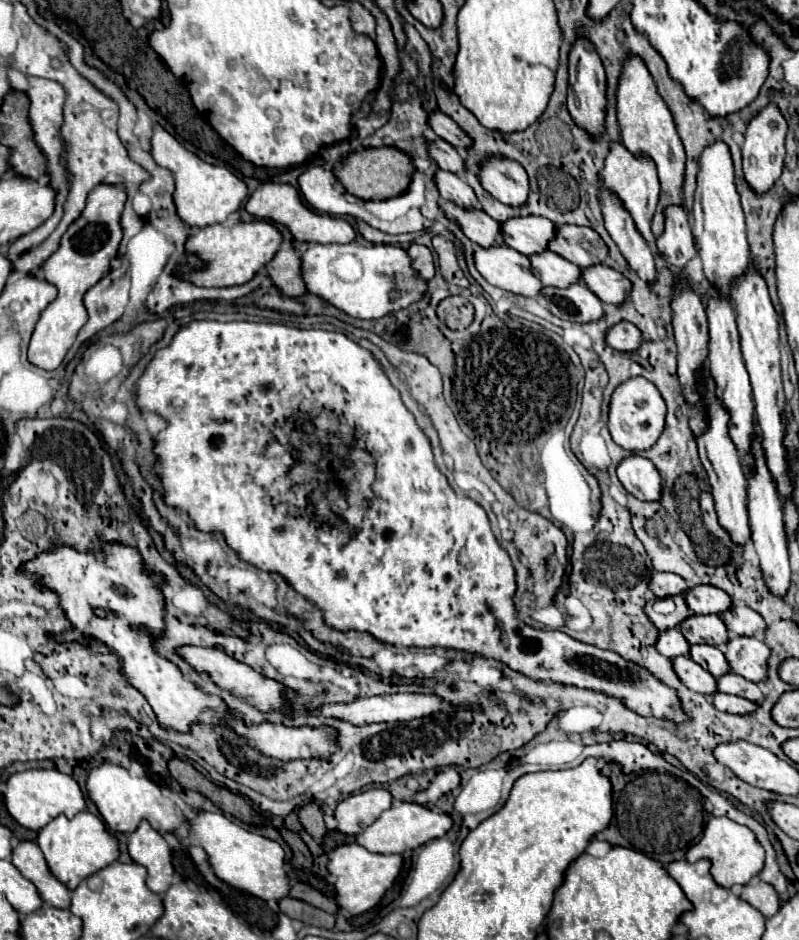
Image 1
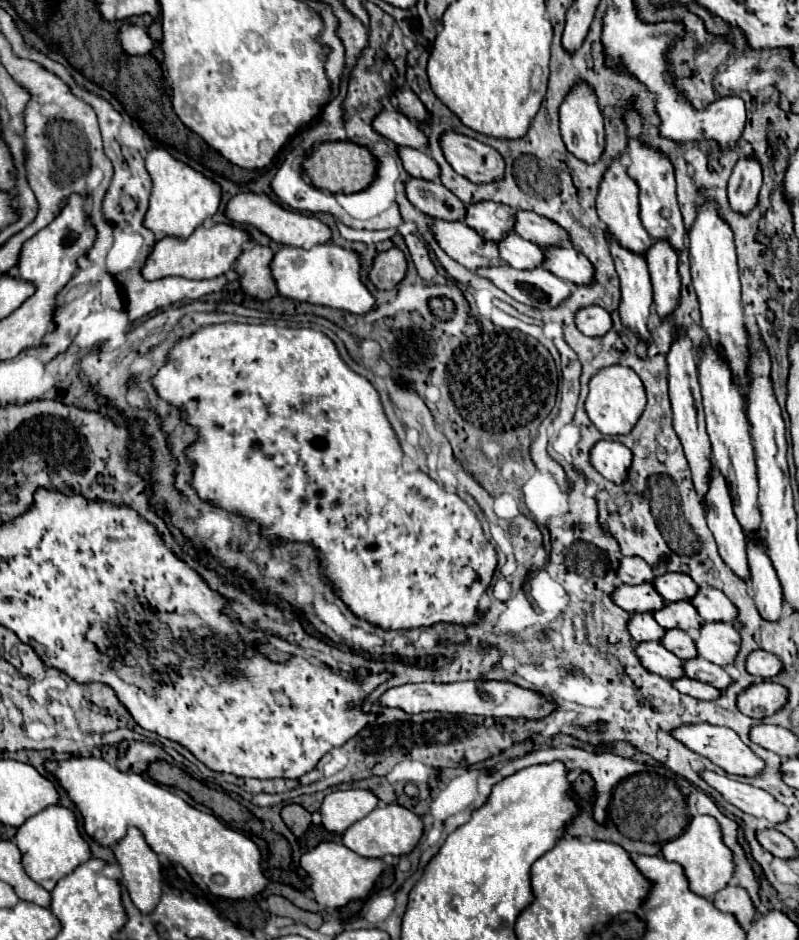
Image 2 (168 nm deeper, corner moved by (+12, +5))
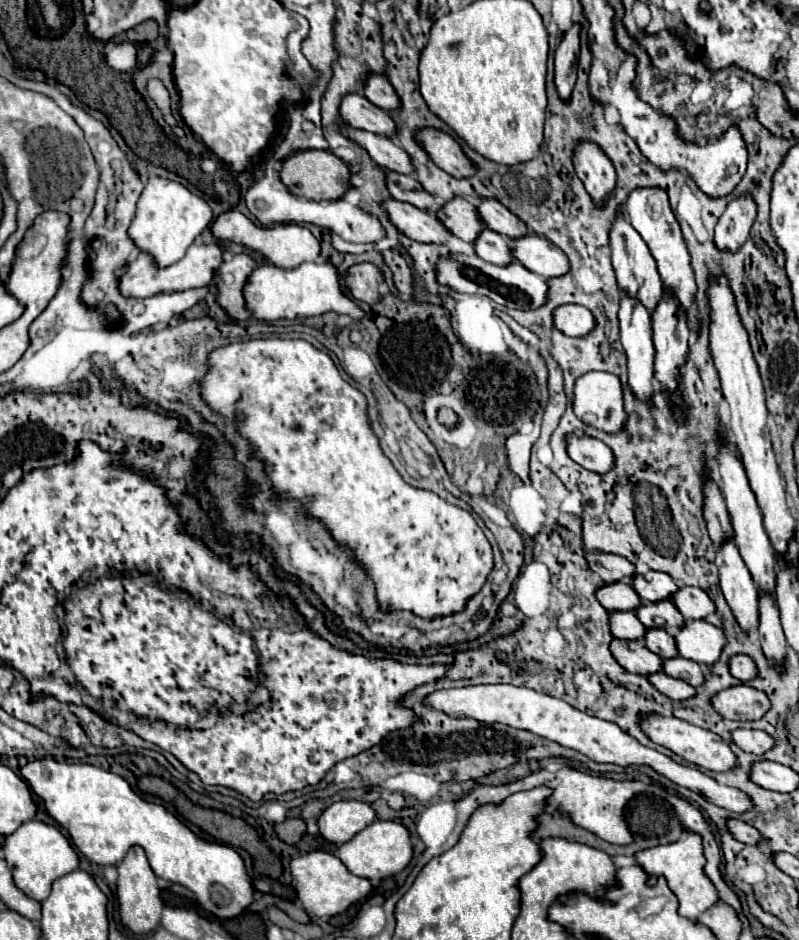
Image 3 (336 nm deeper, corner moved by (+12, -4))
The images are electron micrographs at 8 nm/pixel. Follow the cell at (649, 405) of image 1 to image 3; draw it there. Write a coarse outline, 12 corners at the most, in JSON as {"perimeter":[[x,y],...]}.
{"perimeter":[[590,371],[574,385],[576,417],[604,433],[628,421],[622,383]]}

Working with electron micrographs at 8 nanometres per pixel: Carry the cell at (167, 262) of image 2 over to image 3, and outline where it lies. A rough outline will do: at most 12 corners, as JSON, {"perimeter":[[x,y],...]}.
{"perimeter":[[196,241],[170,267],[140,253],[120,277],[124,297],[208,287],[218,243]]}

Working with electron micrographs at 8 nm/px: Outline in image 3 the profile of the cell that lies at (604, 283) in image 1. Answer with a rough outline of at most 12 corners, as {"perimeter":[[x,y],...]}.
{"perimeter":[[544,237],[512,239],[512,253],[544,279],[570,271],[568,257]]}

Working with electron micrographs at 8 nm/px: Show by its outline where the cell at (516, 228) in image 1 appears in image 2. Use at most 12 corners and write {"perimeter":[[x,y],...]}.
{"perimeter":[[488,200],[466,206],[464,224],[486,240],[512,230],[514,210]]}

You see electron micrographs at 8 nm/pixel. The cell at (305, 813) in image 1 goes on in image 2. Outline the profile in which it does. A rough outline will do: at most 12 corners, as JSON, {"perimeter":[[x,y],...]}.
{"perimeter":[[298,804],[282,808],[282,820],[294,836],[310,826],[310,812]]}

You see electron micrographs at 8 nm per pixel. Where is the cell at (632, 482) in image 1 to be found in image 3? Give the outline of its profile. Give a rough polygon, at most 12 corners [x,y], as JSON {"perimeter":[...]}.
{"perimeter":[[568,435],[568,455],[584,469],[612,471],[612,449]]}

